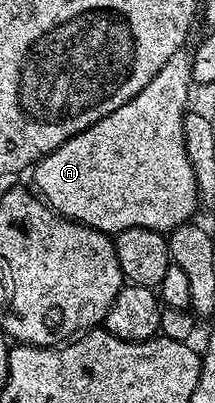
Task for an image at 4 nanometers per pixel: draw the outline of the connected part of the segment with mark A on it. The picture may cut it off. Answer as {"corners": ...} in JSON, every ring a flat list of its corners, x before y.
{"corners":[[182,49,173,54,171,61,167,61,167,65,163,65,163,69,159,69,159,73,155,73,155,77,151,77,151,81,147,81,143,90,135,93,127,105,119,105,115,113,107,113,107,117,95,121,95,125,83,129,83,133,71,137,59,145,59,149,33,164,31,176,36,194,58,215,106,233,132,227,168,233,190,222,196,216,193,214,199,204,197,178,185,148,185,113,190,106,192,73,193,51]]}

